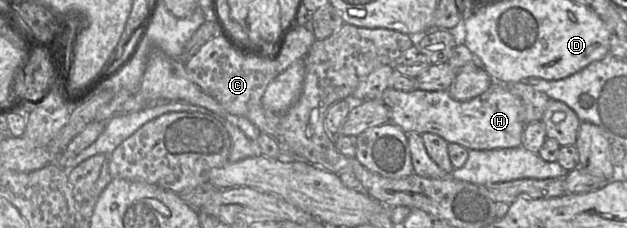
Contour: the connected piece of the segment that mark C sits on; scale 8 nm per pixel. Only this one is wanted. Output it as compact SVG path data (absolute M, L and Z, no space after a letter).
M297 25L287 36L281 55L277 60L243 56L219 36L207 41L185 62L188 77L205 93L212 96L223 109L235 116L246 116L254 105L261 104L267 86L292 63L304 59L315 42L315 36L305 26Z

